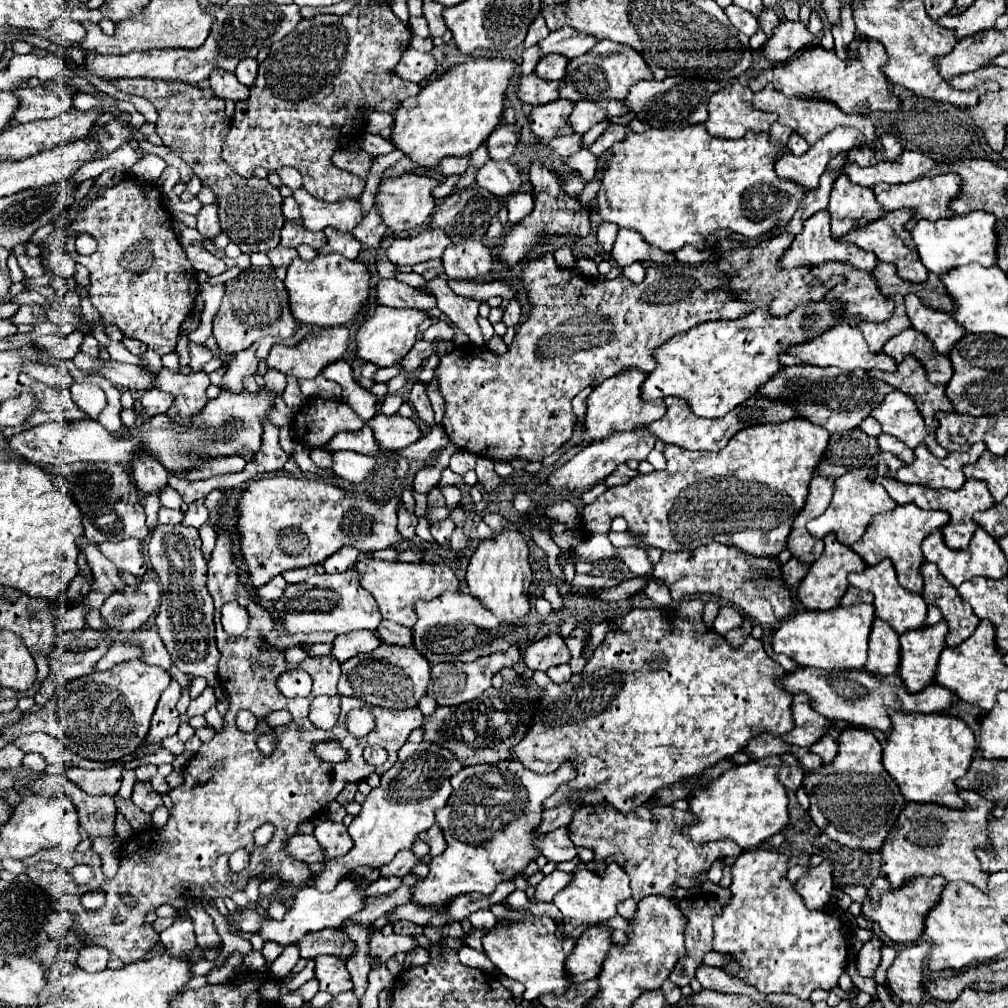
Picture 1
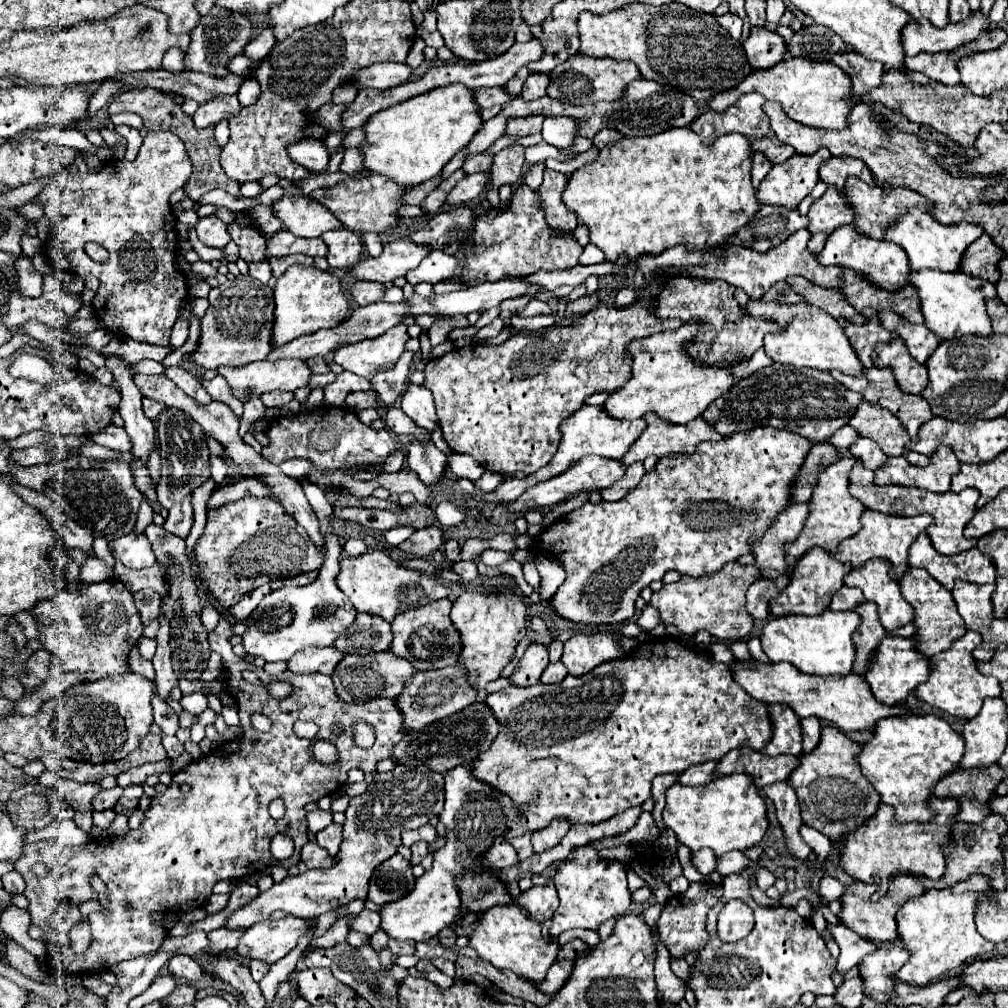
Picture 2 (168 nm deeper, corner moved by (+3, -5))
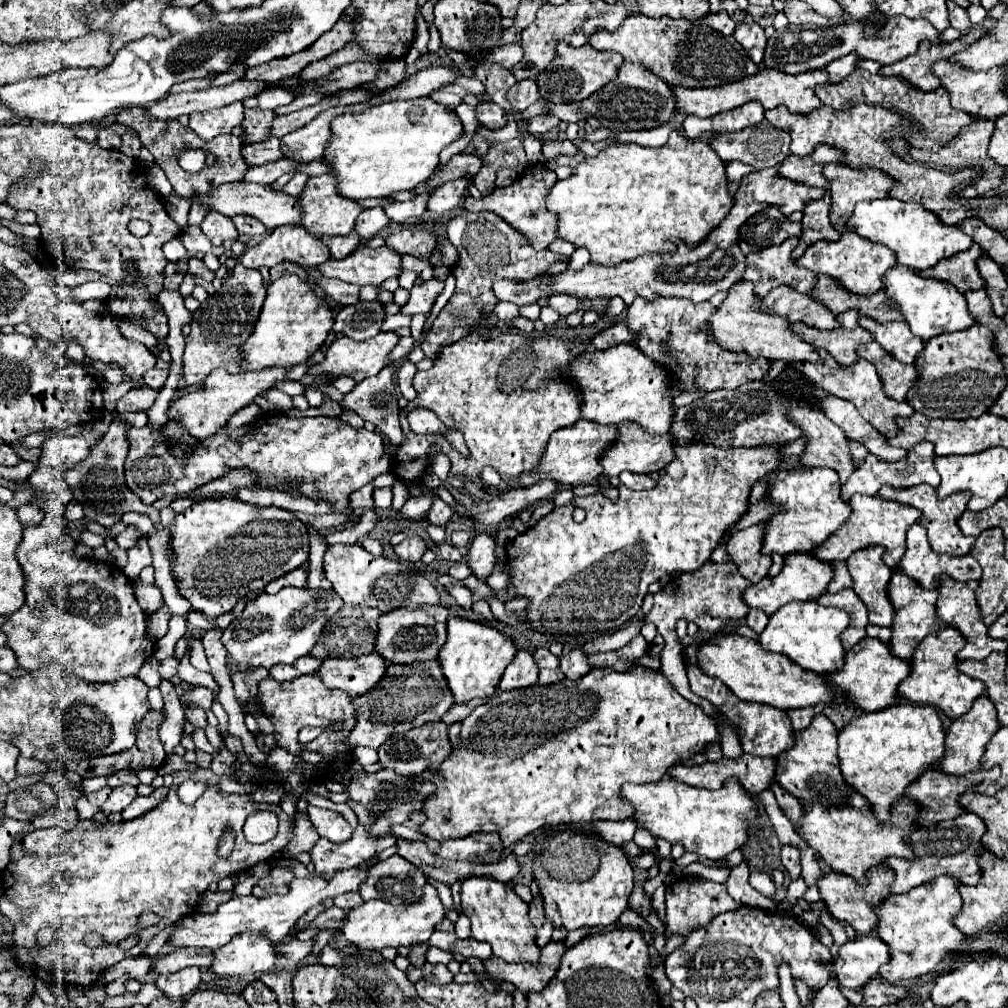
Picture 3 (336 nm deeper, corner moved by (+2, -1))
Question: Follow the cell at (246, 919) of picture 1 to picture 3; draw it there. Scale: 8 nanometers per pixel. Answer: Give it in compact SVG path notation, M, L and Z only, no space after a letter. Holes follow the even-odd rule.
M179 947L169 955L163 955L155 961L155 971L161 975L167 975L171 971L197 965L201 969L209 967L213 963L213 951L209 947Z

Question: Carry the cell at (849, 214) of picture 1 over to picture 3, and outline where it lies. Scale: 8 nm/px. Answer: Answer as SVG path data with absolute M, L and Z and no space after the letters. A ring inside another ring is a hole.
M825 191L825 195L819 201L813 201L805 207L805 211L803 211L805 215L803 215L803 221L801 221L803 233L801 233L801 241L799 241L797 249L793 251L793 259L799 259L805 253L805 249L819 239L837 241L841 237L841 233L837 233L831 225L829 207L831 207L829 191Z

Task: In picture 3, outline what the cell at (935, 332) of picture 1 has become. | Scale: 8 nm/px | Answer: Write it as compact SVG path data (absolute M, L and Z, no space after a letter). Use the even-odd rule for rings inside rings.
M869 317L859 319L861 327L873 333L875 341L881 343L883 349L887 349L895 359L903 363L913 363L917 355L921 355L921 347L925 345L923 339L917 339L905 321L901 323L877 323L875 319L871 321Z

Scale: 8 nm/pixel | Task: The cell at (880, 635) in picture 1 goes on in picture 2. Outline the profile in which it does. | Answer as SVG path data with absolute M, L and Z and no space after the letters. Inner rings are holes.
M864 601L854 611L860 615L862 623L852 635L854 649L856 649L856 659L854 659L852 671L856 675L862 675L864 669L868 669L870 657L876 653L876 647L886 637L886 631L884 631L884 627L880 627L880 621L876 619L876 603Z

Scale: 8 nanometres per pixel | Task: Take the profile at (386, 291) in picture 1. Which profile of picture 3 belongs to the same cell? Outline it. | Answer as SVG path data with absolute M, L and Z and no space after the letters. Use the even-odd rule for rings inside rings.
M319 277L317 283L323 287L323 291L331 299L335 299L341 305L359 303L359 287L353 287L349 283L341 283L341 279L325 279L325 277Z

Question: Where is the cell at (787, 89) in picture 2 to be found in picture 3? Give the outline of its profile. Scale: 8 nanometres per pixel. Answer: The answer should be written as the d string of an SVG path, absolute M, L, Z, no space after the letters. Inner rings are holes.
M763 67L755 75L749 75L741 81L727 83L721 87L705 87L705 89L685 89L685 87L673 87L675 99L677 99L677 111L683 111L687 115L697 115L697 117L713 117L721 111L735 109L747 101L761 101L765 109L773 109L777 105L785 105L789 111L799 113L799 115L809 115L811 111L821 107L821 101L815 95L817 85L827 85L829 83L829 73L825 69L821 71L805 71L797 75L785 75L783 71L773 71L771 67Z

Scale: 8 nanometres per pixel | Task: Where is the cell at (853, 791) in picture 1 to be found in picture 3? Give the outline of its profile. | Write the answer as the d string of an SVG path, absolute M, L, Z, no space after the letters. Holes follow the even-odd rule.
M821 713L815 715L815 719L805 731L795 733L795 745L789 751L779 755L775 779L787 793L797 797L801 803L823 803L823 805L841 807L841 805L847 805L849 795L855 793L855 787L849 787L843 781L841 769L839 769L837 729Z

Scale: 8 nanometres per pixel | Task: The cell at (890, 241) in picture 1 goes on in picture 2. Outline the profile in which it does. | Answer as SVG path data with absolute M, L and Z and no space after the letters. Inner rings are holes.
M844 225L844 227L836 229L826 239L824 249L818 253L816 259L824 267L836 265L836 267L852 269L852 271L860 273L864 279L868 279L874 287L880 287L886 291L898 291L904 285L908 285L908 283L904 283L904 275L908 275L910 267L908 267L908 257L904 255L902 247L896 247L894 243L868 239L864 235L856 235L856 231L852 231L852 225Z

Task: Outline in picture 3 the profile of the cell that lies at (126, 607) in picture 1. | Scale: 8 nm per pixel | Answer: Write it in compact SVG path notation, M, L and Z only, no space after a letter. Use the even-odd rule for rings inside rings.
M43 519L41 525L27 527L23 531L23 541L17 547L17 559L19 559L19 563L23 567L23 573L25 573L25 579L27 579L27 585L25 585L27 599L25 599L25 605L17 613L9 615L9 621L3 625L3 631L7 633L7 645L17 653L19 665L25 671L29 671L29 673L33 673L33 671L37 671L37 669L41 669L41 667L45 667L49 663L55 663L65 673L69 673L69 675L73 675L77 679L85 679L89 683L111 683L111 681L117 681L117 679L129 677L129 675L137 675L137 671L141 669L141 665L145 663L145 659L153 655L153 641L147 639L147 631L145 631L145 627L147 627L147 615L141 611L141 607L139 607L139 603L135 599L133 583L115 565L107 565L107 563L97 561L97 559L77 559L73 555L73 547L75 547L75 541L73 541L73 537L69 537L67 529L63 529L59 523L53 523L53 521L45 521Z

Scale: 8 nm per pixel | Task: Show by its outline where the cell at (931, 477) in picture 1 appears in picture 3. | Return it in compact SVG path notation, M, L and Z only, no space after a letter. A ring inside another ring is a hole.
M919 443L917 447L909 449L909 455L903 459L903 461L897 461L897 463L889 463L889 461L883 461L883 459L877 459L875 455L869 455L865 459L865 463L861 467L855 469L855 473L849 477L849 481L841 487L841 497L845 501L849 501L855 493L859 495L875 495L883 485L889 485L893 489L903 489L903 487L913 487L913 485L919 485L919 483L927 483L931 487L939 487L939 475L937 475L937 469L933 467L933 443Z

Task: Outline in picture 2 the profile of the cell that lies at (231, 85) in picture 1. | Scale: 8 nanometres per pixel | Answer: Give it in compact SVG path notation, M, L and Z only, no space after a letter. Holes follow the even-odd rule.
M226 95L226 97L214 97L210 103L204 103L198 107L194 113L194 125L196 129L206 129L206 127L216 127L220 121L230 119L240 113L240 101L236 95Z

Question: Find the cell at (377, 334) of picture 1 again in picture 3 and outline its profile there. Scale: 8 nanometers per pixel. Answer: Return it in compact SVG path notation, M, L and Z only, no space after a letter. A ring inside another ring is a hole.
M383 331L367 341L353 341L341 335L329 345L325 361L315 365L309 373L331 373L333 377L349 375L355 381L363 381L385 367L385 359L397 343L399 335L395 331Z

